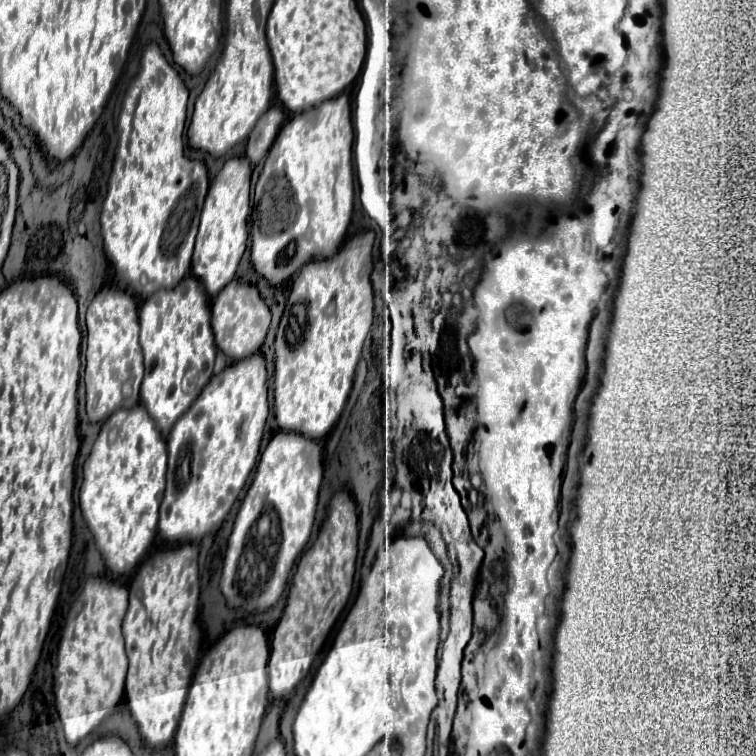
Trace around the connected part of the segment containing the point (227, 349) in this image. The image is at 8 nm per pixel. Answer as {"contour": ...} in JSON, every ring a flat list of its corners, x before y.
{"contour":[[234,279,220,291,220,295,212,303,212,329,216,337,216,347,228,357,230,363,248,359,256,355,266,339,270,327,270,309,260,297,254,285,246,285,240,279]]}

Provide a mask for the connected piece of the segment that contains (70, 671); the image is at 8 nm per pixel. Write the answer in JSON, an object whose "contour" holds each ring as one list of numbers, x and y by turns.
{"contour":[[90,577,68,613,58,645,58,665,52,689,56,709,64,725,64,735,70,745,78,745,106,717,110,717,124,695,128,657,122,635,122,619,126,609,128,589,124,585,104,577]]}

